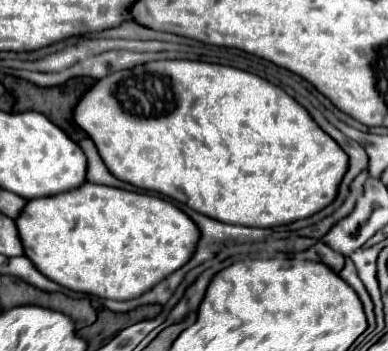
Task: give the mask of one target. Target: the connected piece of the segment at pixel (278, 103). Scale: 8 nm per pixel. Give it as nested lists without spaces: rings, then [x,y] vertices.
[[[158,60],[158,62],[146,62],[140,66],[134,66],[130,70],[114,72],[114,74],[102,78],[100,82],[96,82],[82,96],[82,100],[74,108],[74,120],[94,140],[104,164],[108,166],[108,170],[116,178],[130,182],[138,188],[160,192],[169,199],[179,203],[183,202],[186,206],[202,212],[210,218],[216,218],[220,222],[226,222],[226,224],[272,228],[272,226],[280,226],[280,224],[308,218],[308,216],[324,210],[328,204],[332,204],[336,200],[338,186],[348,170],[348,154],[338,146],[338,142],[334,138],[330,138],[312,120],[312,116],[308,114],[308,110],[304,106],[300,106],[292,96],[288,96],[280,86],[276,86],[256,74],[250,74],[250,72],[244,72],[244,70],[238,70],[232,66],[222,66],[222,64],[192,62],[192,60]]]

